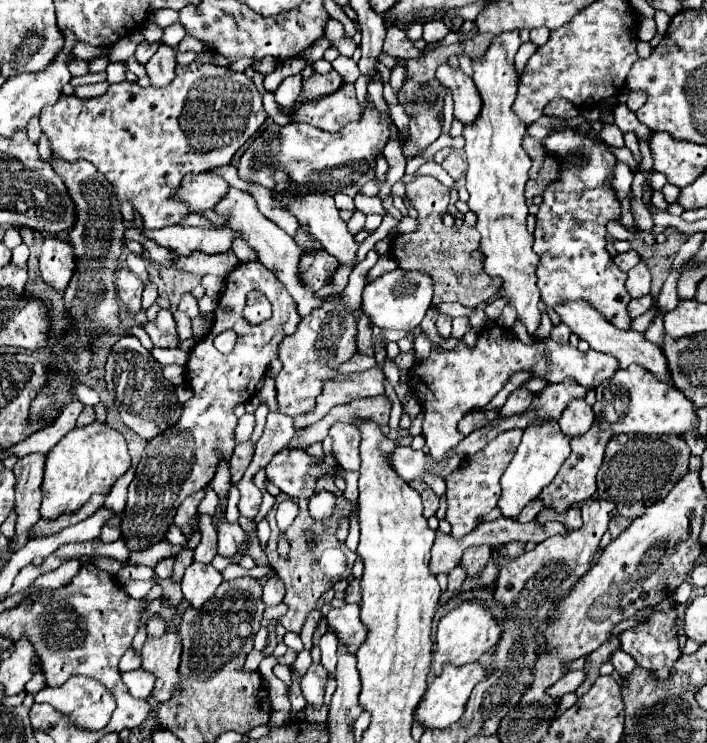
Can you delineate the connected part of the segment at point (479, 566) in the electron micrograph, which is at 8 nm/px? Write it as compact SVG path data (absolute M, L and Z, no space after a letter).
M471 546L471 548L467 548L467 552L463 552L463 556L459 560L459 566L465 568L467 578L471 578L487 566L491 554L493 554L491 546Z

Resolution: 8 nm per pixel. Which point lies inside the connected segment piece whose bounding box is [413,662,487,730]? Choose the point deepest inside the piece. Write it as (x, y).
(444, 700)

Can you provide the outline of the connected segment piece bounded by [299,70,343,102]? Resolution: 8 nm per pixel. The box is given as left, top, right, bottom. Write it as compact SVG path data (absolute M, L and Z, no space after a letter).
M331 70L329 74L313 74L309 80L303 82L303 94L299 100L309 102L313 98L321 98L329 92L335 92L341 86L341 82L343 82L343 78L335 70Z

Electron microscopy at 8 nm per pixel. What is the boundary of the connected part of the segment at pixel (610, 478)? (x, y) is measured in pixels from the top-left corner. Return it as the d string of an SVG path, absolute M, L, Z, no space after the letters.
M617 434L605 446L605 458L597 472L597 496L617 504L621 516L637 518L687 474L689 456L691 450L681 436Z

